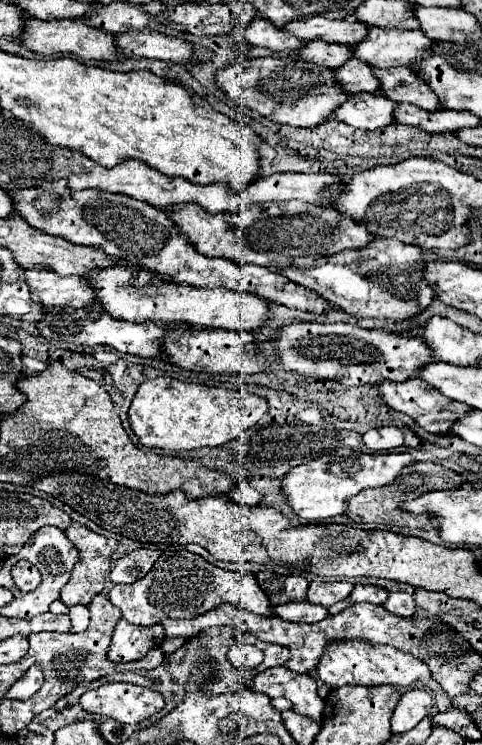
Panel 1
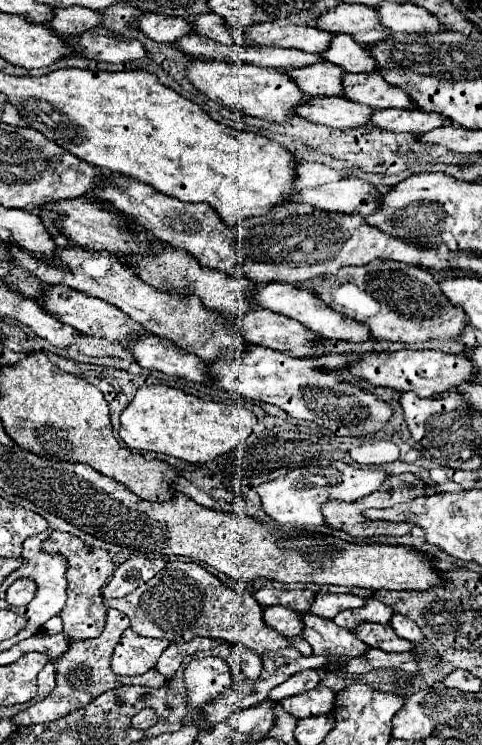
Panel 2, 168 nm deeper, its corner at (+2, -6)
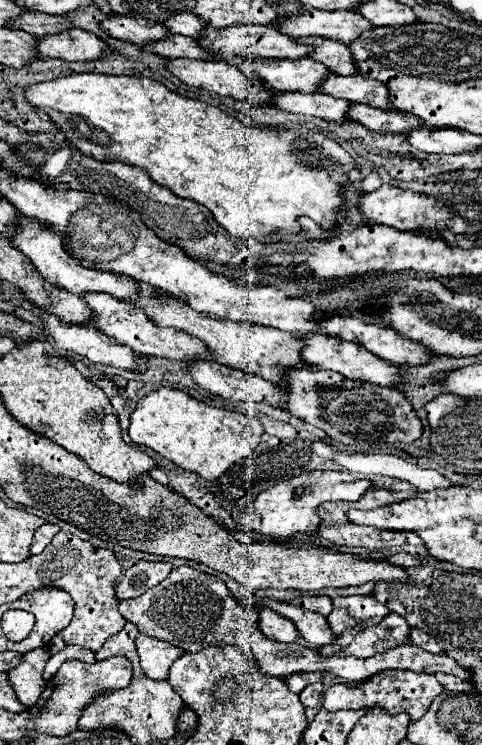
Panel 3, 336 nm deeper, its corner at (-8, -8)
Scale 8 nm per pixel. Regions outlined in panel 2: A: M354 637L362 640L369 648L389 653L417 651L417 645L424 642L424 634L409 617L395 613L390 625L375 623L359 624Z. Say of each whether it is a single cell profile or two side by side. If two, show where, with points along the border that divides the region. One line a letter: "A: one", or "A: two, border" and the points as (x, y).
A: two, border (390, 625), (398, 636), (416, 645)

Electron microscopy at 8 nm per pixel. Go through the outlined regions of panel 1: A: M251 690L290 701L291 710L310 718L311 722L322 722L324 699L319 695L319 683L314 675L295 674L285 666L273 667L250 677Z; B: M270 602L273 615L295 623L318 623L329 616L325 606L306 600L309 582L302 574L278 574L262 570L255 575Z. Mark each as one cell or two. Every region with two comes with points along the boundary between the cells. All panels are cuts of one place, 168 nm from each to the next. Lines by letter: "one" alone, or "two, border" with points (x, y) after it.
A: one
B: two, border (305, 600), (286, 601), (277, 605), (272, 610)

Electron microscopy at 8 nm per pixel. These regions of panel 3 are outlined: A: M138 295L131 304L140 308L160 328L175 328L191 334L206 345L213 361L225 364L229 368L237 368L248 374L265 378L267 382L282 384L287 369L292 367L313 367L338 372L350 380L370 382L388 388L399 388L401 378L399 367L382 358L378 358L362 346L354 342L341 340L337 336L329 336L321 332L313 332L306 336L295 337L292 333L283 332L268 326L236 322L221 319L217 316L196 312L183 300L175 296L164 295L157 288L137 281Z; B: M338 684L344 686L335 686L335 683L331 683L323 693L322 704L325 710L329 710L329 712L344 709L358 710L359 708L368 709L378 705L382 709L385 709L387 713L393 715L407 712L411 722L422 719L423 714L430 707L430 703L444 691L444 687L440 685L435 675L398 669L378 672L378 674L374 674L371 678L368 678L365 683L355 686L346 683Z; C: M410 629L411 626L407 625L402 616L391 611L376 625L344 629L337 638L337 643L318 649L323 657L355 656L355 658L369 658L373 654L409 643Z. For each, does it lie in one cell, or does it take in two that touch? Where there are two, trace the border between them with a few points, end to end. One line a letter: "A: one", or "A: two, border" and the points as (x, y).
A: two, border (297, 337), (302, 345), (299, 350), (301, 359), (307, 365)
B: one
C: one

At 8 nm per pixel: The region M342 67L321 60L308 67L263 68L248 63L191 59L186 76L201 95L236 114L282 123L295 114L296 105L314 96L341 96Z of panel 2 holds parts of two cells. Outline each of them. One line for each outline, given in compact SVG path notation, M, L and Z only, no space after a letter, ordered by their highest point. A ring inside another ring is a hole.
M191 59L186 76L201 95L221 103L236 114L282 123L295 114L296 105L307 100L285 69L263 68L248 63L228 63Z
M321 60L308 67L288 67L285 72L307 97L341 96L343 69L336 64Z

